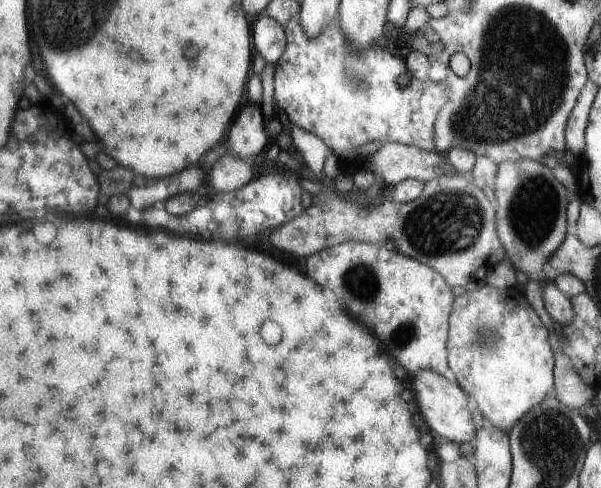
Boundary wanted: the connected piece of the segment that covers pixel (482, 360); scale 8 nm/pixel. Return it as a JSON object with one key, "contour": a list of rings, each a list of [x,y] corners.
{"contour":[[[515,283],[509,291],[499,291],[491,285],[483,285],[475,291],[465,291],[453,299],[449,313],[449,333],[447,333],[447,365],[457,379],[457,387],[471,399],[473,409],[477,409],[485,423],[509,431],[525,413],[539,405],[547,393],[553,389],[553,367],[555,355],[549,343],[549,331],[543,325],[535,309],[525,301],[525,285]]]}

